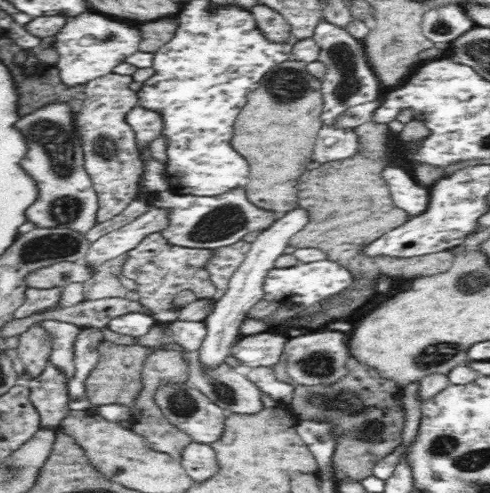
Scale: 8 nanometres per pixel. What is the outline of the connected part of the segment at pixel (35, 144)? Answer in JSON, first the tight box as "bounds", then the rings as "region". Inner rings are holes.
{"bounds":[16,102,99,235],"region":[[[50,102],[38,110],[20,118],[16,122],[16,128],[24,134],[26,142],[30,138],[30,148],[27,148],[28,154],[20,162],[22,168],[34,178],[38,194],[36,202],[26,210],[27,220],[36,224],[40,228],[66,227],[74,230],[76,234],[84,235],[90,228],[98,224],[97,212],[99,209],[98,195],[94,190],[93,182],[88,176],[83,164],[84,153],[81,145],[81,138],[76,134],[74,116],[71,106],[66,102]]]}

